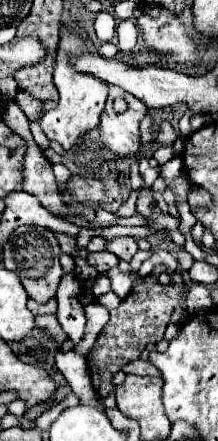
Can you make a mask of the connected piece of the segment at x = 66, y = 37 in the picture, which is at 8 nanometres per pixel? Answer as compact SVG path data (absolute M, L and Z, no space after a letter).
M77 24L79 30L71 30L71 28L63 28L63 36L59 42L59 50L57 50L57 62L55 62L55 86L59 90L59 102L53 110L47 110L43 114L43 118L39 120L39 126L43 128L43 132L47 134L49 140L55 140L63 146L63 150L69 150L83 134L87 134L89 130L97 128L99 124L99 116L103 112L105 100L107 100L107 84L99 82L97 78L91 78L89 74L79 74L73 70L73 66L67 62L67 56L71 52L87 52L87 44L85 44L85 36L83 36L83 24Z

